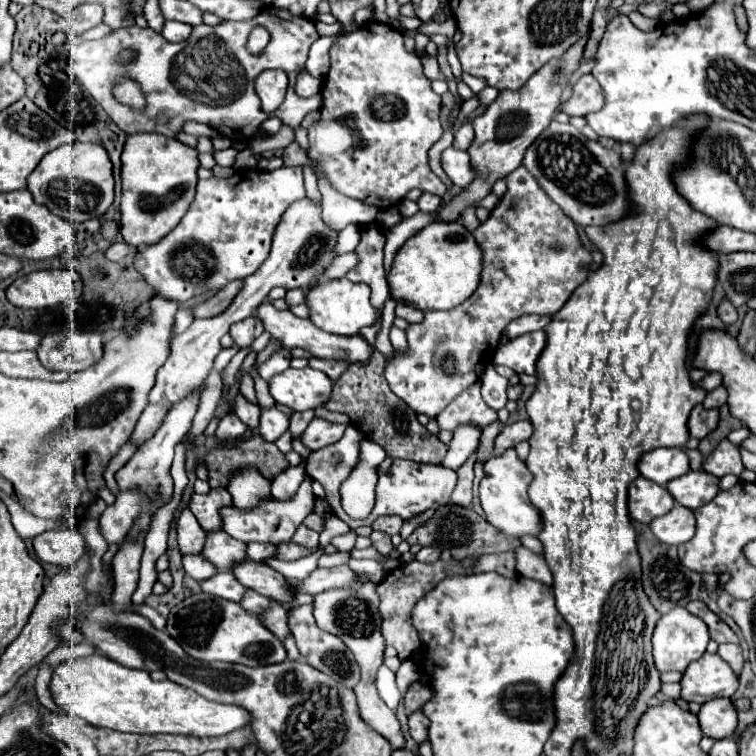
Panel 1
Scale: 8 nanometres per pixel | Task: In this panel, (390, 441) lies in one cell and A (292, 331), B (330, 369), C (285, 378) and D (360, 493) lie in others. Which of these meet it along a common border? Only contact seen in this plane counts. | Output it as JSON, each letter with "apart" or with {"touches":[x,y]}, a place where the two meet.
{"A":{"touches":[363,363]},"B":{"touches":[342,374]},"C":{"touches":[330,394]},"D":{"touches":[377,444]}}

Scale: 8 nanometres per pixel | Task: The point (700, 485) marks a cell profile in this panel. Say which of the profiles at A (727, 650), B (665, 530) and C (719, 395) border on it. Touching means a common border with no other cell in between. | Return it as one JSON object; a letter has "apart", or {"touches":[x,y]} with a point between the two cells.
{"A":"apart","B":{"touches":[685,506]},"C":"apart"}

